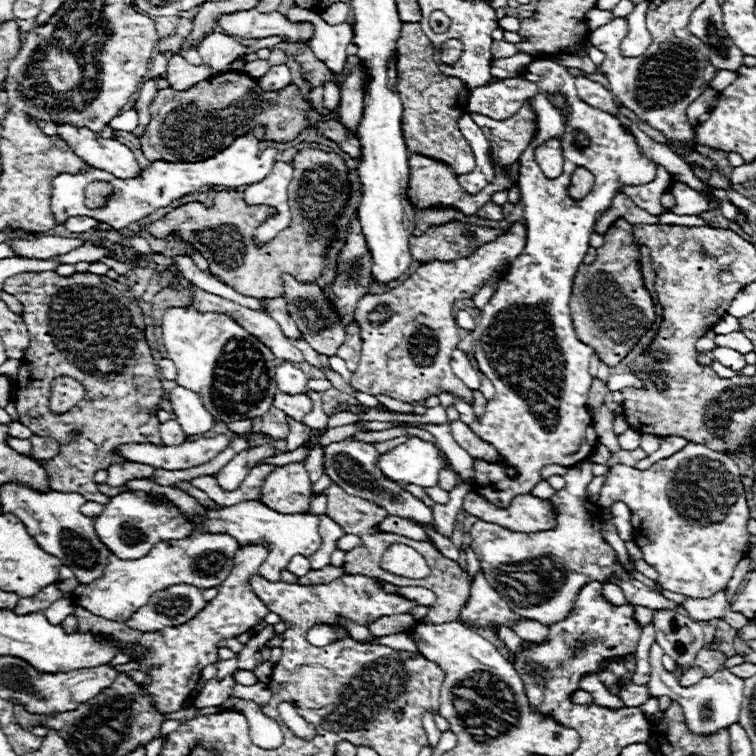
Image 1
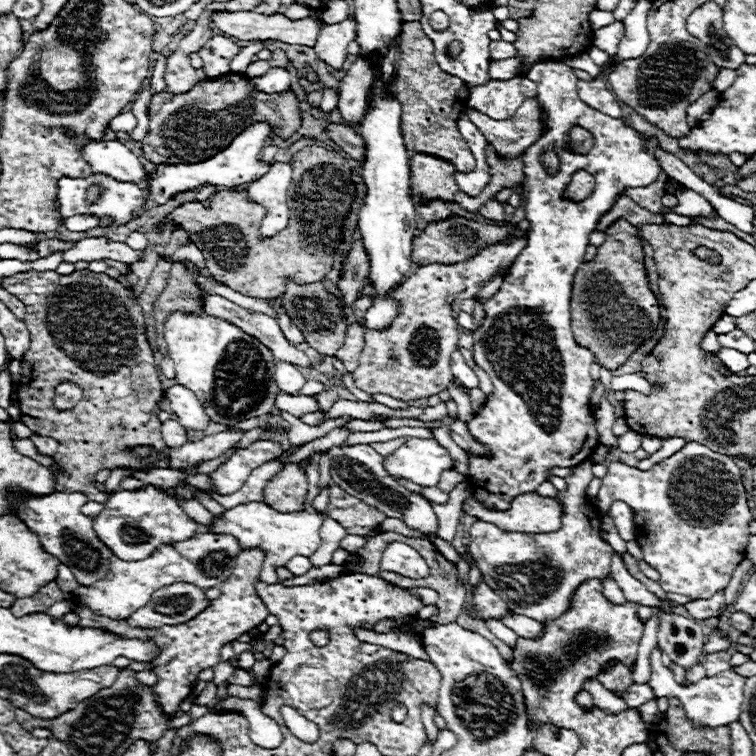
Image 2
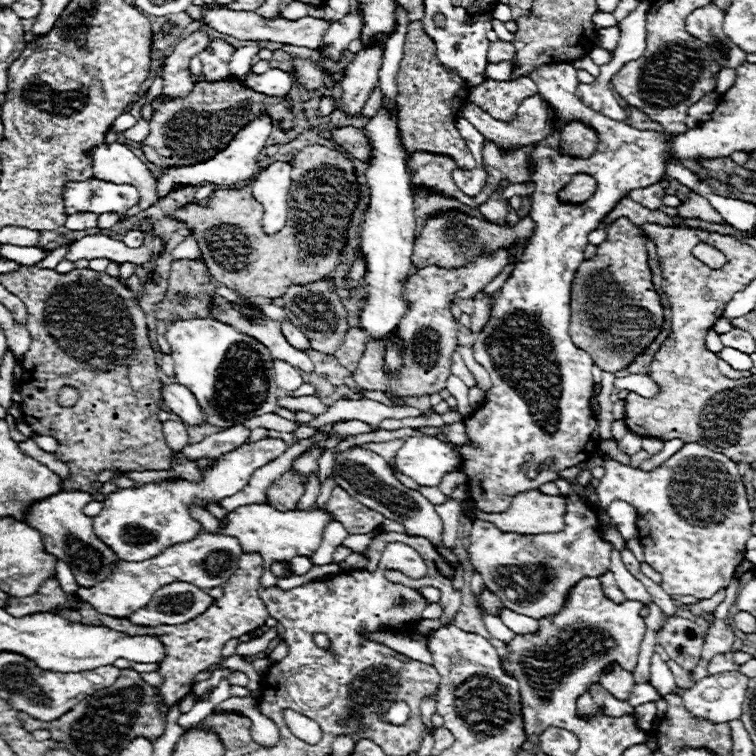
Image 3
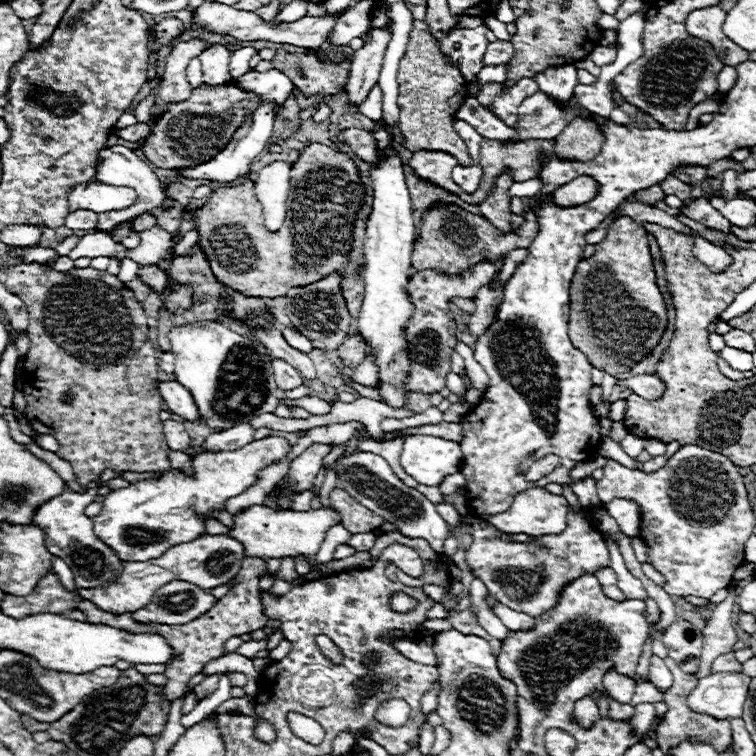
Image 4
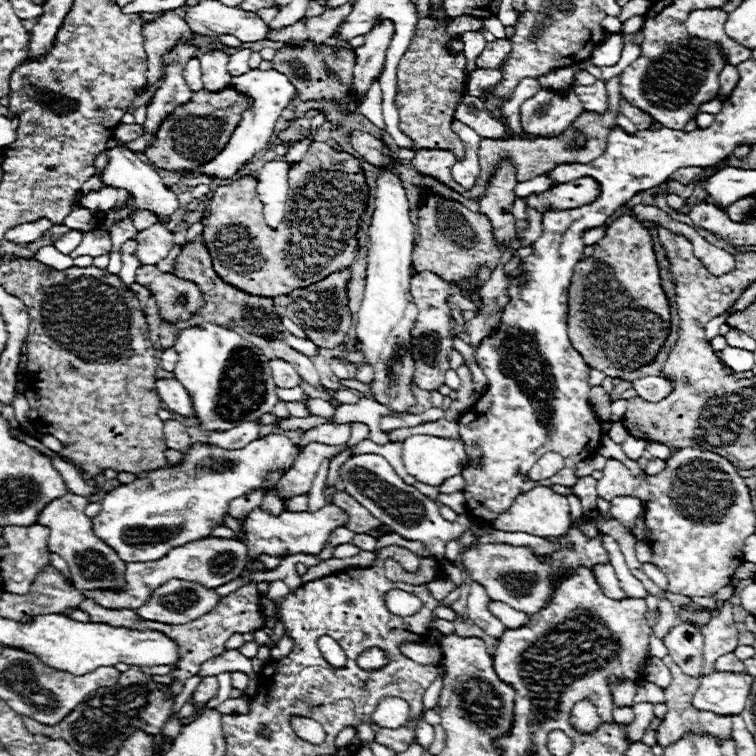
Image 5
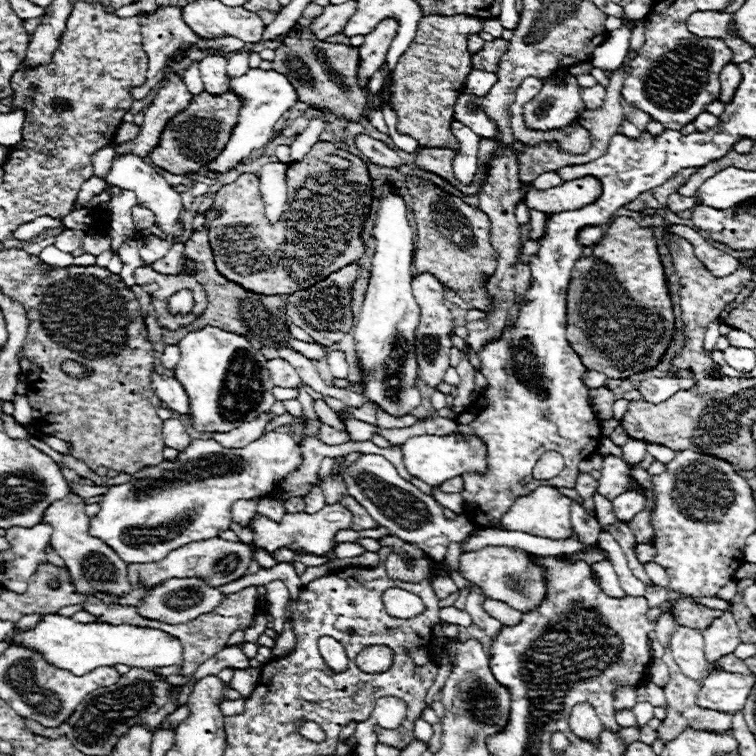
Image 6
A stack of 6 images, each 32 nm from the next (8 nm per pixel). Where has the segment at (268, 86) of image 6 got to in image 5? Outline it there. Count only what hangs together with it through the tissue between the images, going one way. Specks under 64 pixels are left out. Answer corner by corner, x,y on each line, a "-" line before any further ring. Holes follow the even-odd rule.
250,70
242,76
236,76
232,78
232,86
248,96
254,98
254,106
244,112
242,116
242,122
240,126
234,130
228,146
208,164
192,170
192,172
186,172
186,174
192,174
192,176
206,176
206,178
218,178
218,180
228,180
232,178
234,174
238,174
260,150
268,148
268,142
272,138
272,130
274,130
274,122
278,120
280,112
286,108
286,104
294,98
294,92
296,88
292,86
292,82
278,70

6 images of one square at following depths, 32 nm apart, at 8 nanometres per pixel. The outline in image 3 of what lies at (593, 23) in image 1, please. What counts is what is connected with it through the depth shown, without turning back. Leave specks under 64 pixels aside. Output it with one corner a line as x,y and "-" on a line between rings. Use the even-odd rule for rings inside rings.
598,11
593,15
593,22
596,29
615,26
618,24
612,13

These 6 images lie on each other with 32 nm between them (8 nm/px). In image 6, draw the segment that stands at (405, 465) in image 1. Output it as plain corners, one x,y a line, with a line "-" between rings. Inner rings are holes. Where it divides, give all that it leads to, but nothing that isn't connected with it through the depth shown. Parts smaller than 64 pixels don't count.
428,434
414,436
414,438
408,438
402,452
404,452
406,470
430,486
440,486
442,482
454,476
462,476
464,472
486,470
486,448
482,440
478,438
464,440
464,436
460,434
458,436
428,436

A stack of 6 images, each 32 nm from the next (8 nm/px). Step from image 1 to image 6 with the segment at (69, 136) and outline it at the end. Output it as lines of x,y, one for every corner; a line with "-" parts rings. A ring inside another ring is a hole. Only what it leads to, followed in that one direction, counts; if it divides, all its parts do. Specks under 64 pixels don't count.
122,154
122,156
116,156
108,174
104,176
104,182
110,184
110,186
118,186
118,188
124,188
124,190
132,190
136,192
136,198
138,198
138,204
152,210
154,216
156,216
156,224
172,234
172,236
178,236
184,232
182,228
182,222
178,220
178,214
182,210
182,200
180,196
172,190
172,186
166,184
166,180
148,164
144,162
140,156
134,156
134,154

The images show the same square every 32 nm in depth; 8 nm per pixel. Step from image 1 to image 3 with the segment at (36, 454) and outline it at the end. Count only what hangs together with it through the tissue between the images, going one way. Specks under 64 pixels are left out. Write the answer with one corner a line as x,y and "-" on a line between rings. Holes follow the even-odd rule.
34,434
32,436
32,440
38,444
38,448
40,450
44,450
44,452
56,452
58,450
58,442
54,440
54,438
50,438
50,436
38,436
38,434

